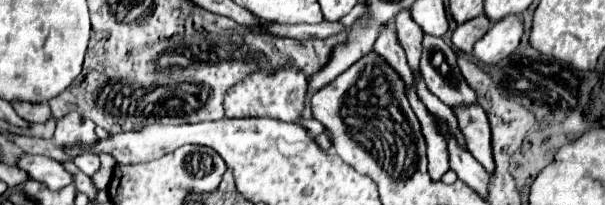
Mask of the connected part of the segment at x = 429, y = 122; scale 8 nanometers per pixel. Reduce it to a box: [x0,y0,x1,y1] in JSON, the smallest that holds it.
[406,89,450,181]

